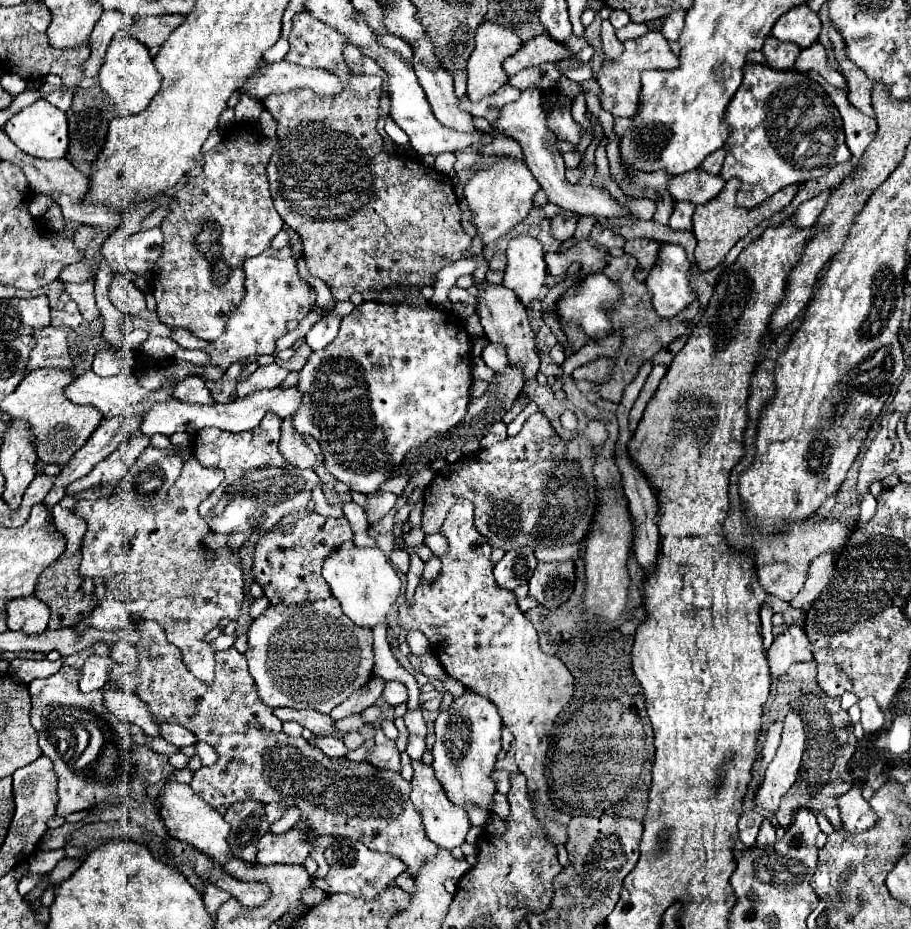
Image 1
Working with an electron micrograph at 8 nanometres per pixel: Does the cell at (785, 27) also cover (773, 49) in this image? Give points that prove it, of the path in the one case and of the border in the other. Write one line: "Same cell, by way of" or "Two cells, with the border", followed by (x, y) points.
Two cells, with the border (771, 35), (774, 36), (774, 38), (777, 38), (781, 41), (793, 42), (794, 44), (797, 44), (801, 49)

